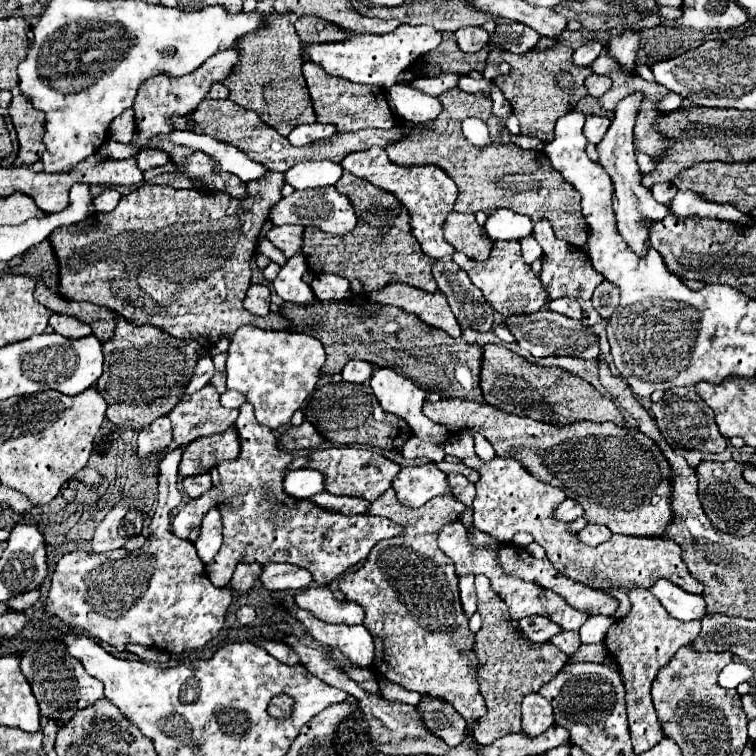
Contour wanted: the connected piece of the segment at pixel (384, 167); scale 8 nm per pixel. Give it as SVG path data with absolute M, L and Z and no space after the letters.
M372 146L368 150L348 154L342 160L342 166L350 174L364 178L364 180L372 182L374 186L380 186L380 188L396 194L396 198L402 202L404 208L408 208L408 212L412 216L410 226L412 226L412 232L414 232L416 240L420 242L424 254L428 254L430 258L444 258L444 256L454 254L454 248L442 236L442 224L444 224L448 212L454 208L458 188L446 172L442 172L438 166L432 166L432 164L428 164L428 166L398 166L386 156L386 150L380 146Z

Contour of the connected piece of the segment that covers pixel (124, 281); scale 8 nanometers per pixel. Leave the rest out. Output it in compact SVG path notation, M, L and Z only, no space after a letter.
M272 174L266 182L258 182L256 194L248 192L246 198L232 198L226 192L208 194L200 190L174 190L170 186L142 184L138 190L122 196L112 212L96 212L80 224L54 230L50 242L60 264L60 292L70 300L84 300L110 308L132 324L152 324L176 338L196 338L206 350L222 338L232 340L234 332L244 324L286 330L290 326L288 318L280 314L260 318L242 306L250 286L250 260L254 256L256 238L270 208L282 198L282 186L284 176Z

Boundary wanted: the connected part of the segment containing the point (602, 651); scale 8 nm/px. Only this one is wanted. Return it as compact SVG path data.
M596 642L596 644L582 644L580 650L570 658L570 660L584 660L584 662L602 662L604 656L608 654L606 644L604 642Z

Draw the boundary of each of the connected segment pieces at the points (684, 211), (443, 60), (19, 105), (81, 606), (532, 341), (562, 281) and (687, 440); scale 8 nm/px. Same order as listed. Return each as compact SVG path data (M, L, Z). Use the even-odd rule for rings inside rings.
M678 190L676 196L668 202L668 208L680 222L686 218L714 218L734 224L747 224L750 221L750 216L747 217L732 205L706 200L694 190Z
M444 38L438 48L428 52L426 56L420 58L422 64L440 64L444 72L456 72L456 74L468 74L472 70L484 72L486 68L486 56L490 54L490 46L486 44L480 52L476 54L466 54L458 48L456 40Z
M22 94L12 98L10 104L10 118L12 124L18 132L18 142L20 142L20 150L18 156L14 160L14 166L30 166L36 160L40 160L40 156L44 154L44 112L36 110L28 98L24 98Z
M182 450L170 452L160 462L158 474L158 508L154 514L154 522L150 524L150 536L140 550L112 550L102 554L84 554L84 552L70 552L60 558L56 570L52 574L52 586L48 598L44 602L44 612L50 618L58 618L66 626L78 628L86 636L106 642L120 652L128 642L142 644L148 648L166 650L172 654L180 654L186 650L194 650L210 642L224 626L226 610L232 602L232 592L226 588L212 586L212 582L204 574L204 564L196 556L194 544L188 540L180 540L170 530L170 510L176 508L182 500L178 490L178 464L180 464Z
M540 310L530 316L508 316L506 324L516 336L518 344L536 358L560 354L560 356L582 356L588 360L598 360L600 354L598 336L594 336L594 332L588 326L582 326L578 320L566 318L552 310Z
M538 220L534 224L534 238L536 242L542 246L542 252L546 256L546 262L542 264L542 286L548 292L550 300L558 300L564 296L574 296L574 298L584 298L590 300L594 288L604 280L600 276L600 272L596 272L588 260L588 256L584 252L580 252L576 246L570 246L564 240L558 240L552 232L552 226L548 224L548 220Z
M694 386L672 388L664 394L660 402L652 404L652 414L662 436L674 450L702 450L702 452L724 452L726 438L720 434L714 422L712 408L696 394Z

